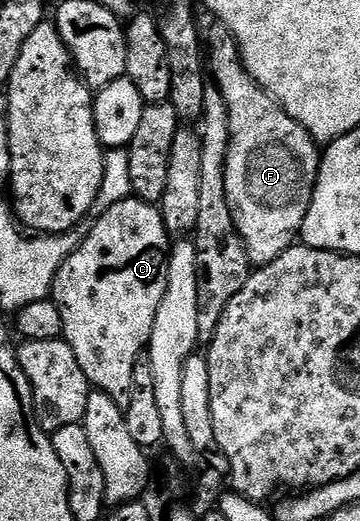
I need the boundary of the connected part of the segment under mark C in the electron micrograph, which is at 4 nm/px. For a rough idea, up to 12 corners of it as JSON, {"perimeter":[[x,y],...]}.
{"perimeter":[[106,208],[54,276],[92,390],[130,404],[174,242]]}

